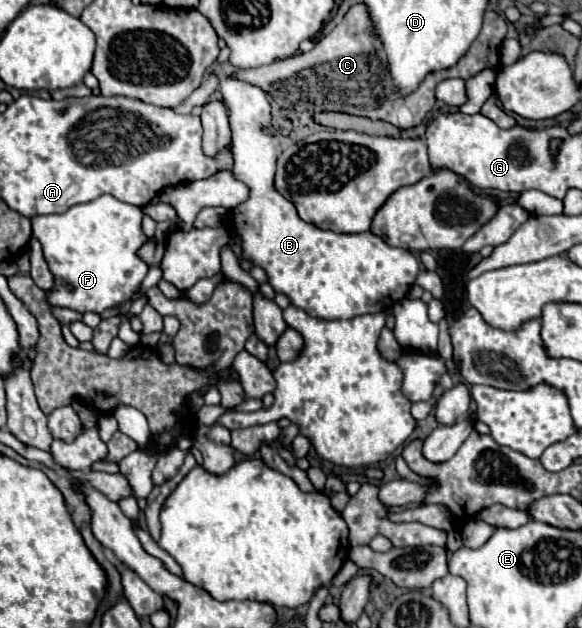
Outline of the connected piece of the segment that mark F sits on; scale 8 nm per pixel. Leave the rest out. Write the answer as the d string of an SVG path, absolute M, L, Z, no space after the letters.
M110 194L76 204L64 214L32 216L32 236L40 242L44 258L56 278L54 290L48 292L48 302L78 312L102 314L130 300L148 272L148 266L136 256L136 250L146 242L140 228L142 216L142 208L124 204Z

